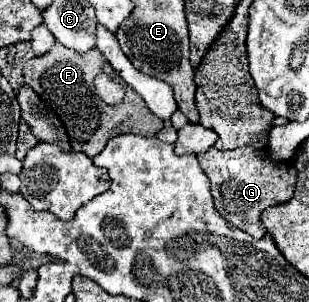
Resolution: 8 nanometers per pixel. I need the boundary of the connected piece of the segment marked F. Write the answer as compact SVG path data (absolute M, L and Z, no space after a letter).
M55 43L51 51L47 51L41 57L33 57L33 59L25 61L25 65L23 65L25 83L35 93L39 93L41 99L47 101L53 107L53 111L59 115L59 119L63 121L63 125L71 137L73 151L81 151L89 157L95 157L105 147L105 143L115 135L133 133L133 135L141 135L141 137L155 137L163 129L164 122L159 117L155 117L145 105L145 101L141 99L141 95L137 95L125 83L123 83L125 99L119 105L105 105L95 95L93 77L97 73L107 73L113 79L117 79L119 83L123 83L121 77L113 71L113 67L105 61L105 57L97 49L91 49L85 55L81 55L77 51L69 51L61 43Z

